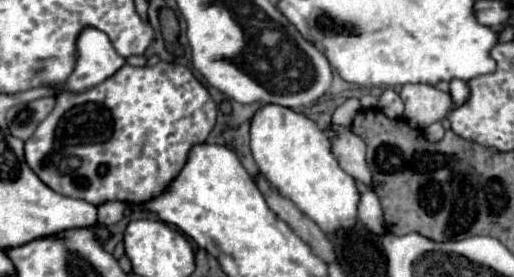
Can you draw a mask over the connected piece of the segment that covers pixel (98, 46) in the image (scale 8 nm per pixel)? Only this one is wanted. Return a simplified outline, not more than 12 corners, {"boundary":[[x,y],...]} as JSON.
{"boundary":[[85,28],[75,72],[61,88],[89,90],[113,76],[125,58],[107,34]]}

